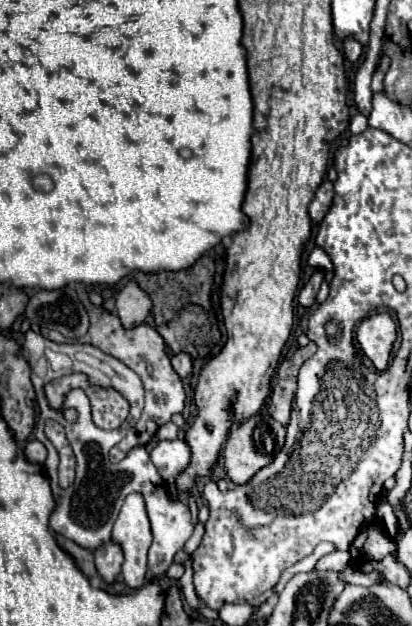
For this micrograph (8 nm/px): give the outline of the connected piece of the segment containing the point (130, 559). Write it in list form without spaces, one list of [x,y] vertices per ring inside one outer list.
[[[130,494],[114,524],[112,540],[120,544],[124,552],[122,576],[124,584],[130,588],[140,588],[146,574],[146,552],[152,544],[150,522],[146,516],[144,500],[138,494]]]

